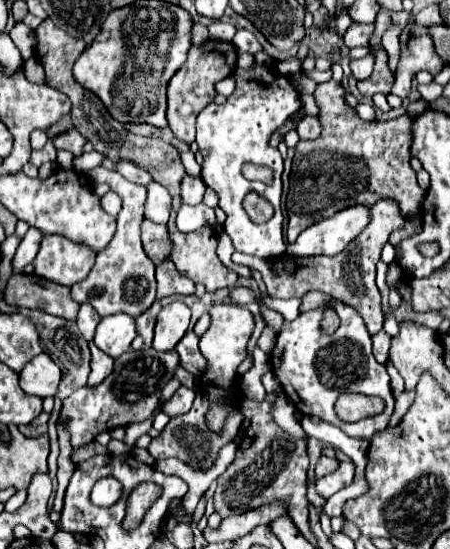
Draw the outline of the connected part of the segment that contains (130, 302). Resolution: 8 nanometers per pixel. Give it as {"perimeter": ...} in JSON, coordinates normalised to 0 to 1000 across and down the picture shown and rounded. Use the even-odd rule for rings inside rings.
{"perimeter":[[[229,302],[198,310],[193,324],[202,332],[238,332],[247,339],[247,346],[273,361],[273,379],[260,393],[260,419],[256,419],[247,441],[238,444],[238,452],[229,459],[216,463],[216,477],[211,477],[207,492],[198,495],[198,503],[184,514],[171,514],[158,521],[158,539],[176,554],[198,550],[220,568],[220,576],[247,576],[247,572],[278,568],[278,572],[304,579],[344,546],[344,485],[318,459],[313,419],[309,419],[313,404],[322,401],[318,372],[327,364],[327,342],[318,342],[309,335],[291,335],[264,313],[238,310]]]}

